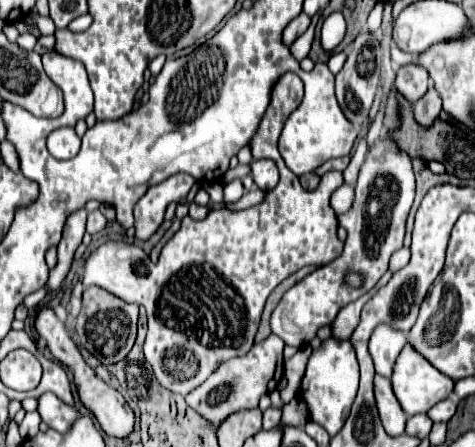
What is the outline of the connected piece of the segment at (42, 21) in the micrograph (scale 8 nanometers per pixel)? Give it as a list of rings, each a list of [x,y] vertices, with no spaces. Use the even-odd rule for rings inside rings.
[[[26,16],[26,22],[28,22],[28,24],[38,26],[38,28],[40,28],[40,32],[42,32],[44,36],[50,36],[50,34],[54,34],[54,32],[56,32],[56,26],[54,26],[54,22],[52,22],[50,18],[44,18],[44,16],[30,18],[30,16]]]

